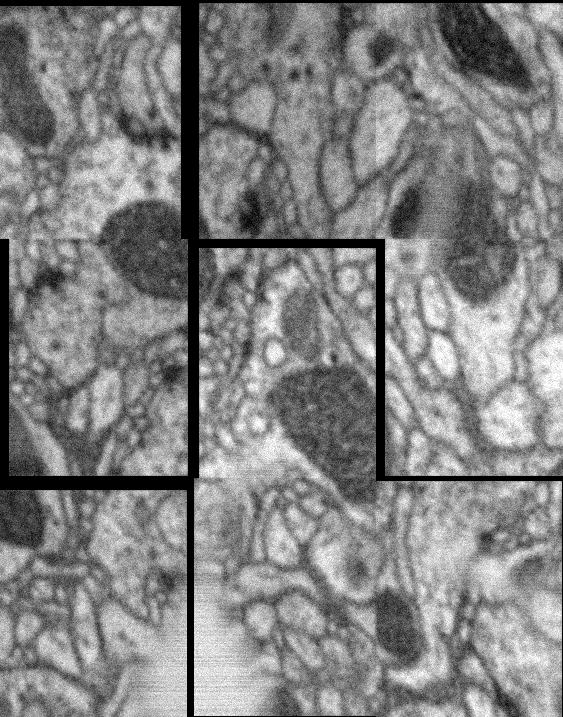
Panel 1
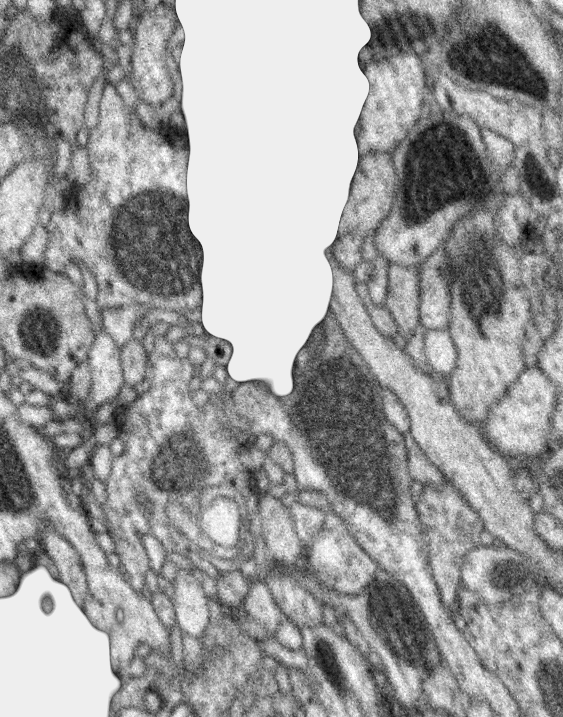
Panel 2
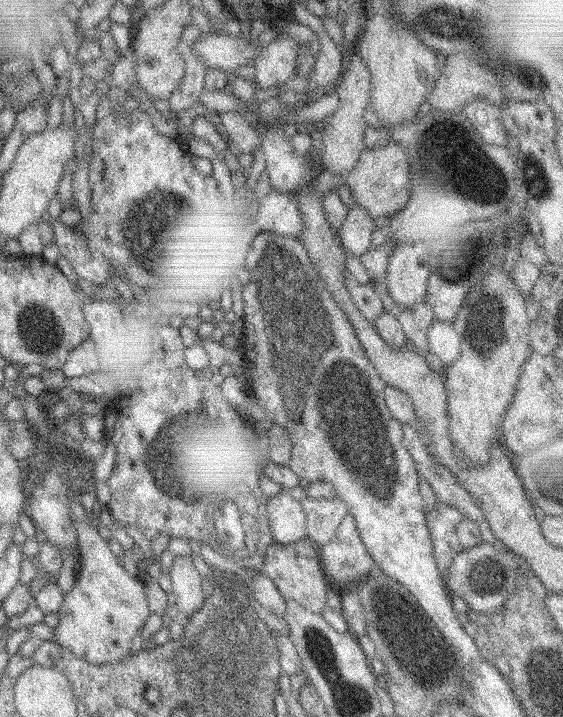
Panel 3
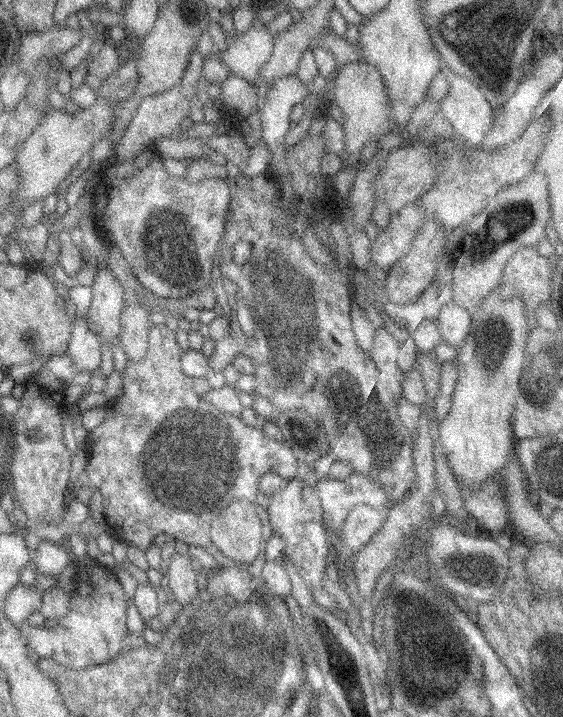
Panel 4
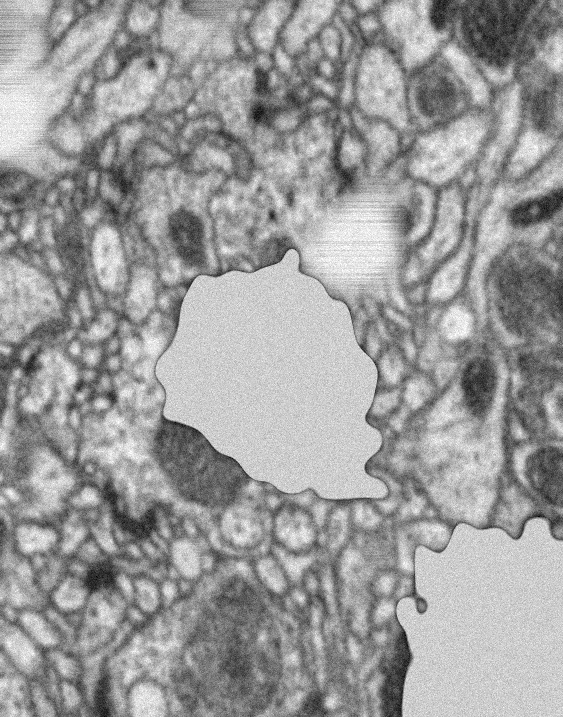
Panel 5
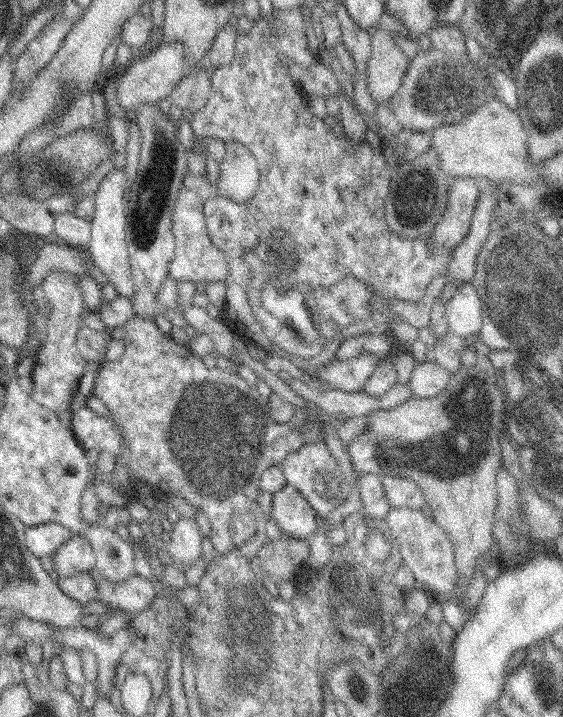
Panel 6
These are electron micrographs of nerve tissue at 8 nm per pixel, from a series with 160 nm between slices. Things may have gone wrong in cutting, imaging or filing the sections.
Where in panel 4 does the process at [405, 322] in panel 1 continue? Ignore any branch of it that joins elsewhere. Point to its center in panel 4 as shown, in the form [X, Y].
[404, 281]

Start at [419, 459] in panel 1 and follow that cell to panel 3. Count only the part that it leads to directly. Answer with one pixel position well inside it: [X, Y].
[446, 489]

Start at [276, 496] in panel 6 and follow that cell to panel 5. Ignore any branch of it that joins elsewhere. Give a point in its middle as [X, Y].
[293, 530]

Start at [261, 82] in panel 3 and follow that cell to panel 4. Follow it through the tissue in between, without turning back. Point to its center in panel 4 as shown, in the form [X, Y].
[288, 46]

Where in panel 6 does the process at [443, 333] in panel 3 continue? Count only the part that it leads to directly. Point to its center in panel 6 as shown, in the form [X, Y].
[463, 312]

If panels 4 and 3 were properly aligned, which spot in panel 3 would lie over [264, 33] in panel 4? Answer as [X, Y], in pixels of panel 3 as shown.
[270, 24]

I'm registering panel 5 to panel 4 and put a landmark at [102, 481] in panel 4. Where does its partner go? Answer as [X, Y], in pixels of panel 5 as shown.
[108, 472]

